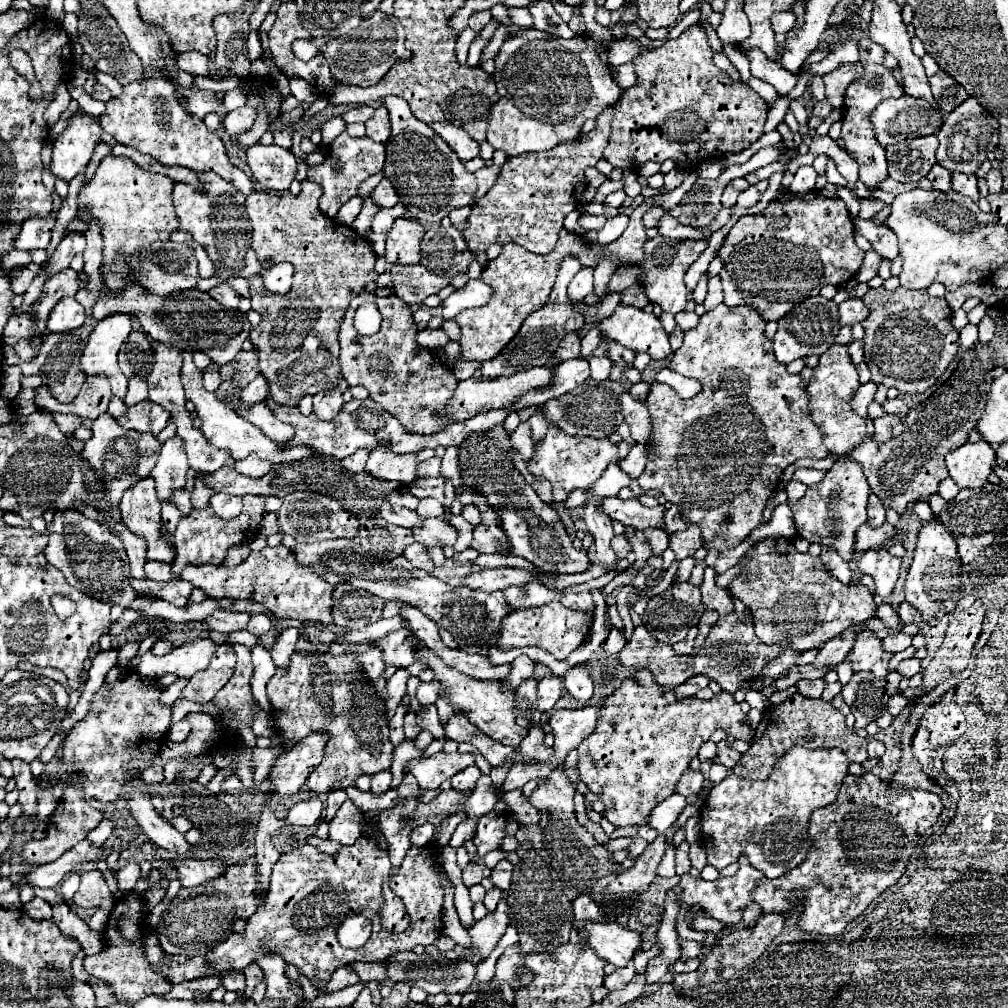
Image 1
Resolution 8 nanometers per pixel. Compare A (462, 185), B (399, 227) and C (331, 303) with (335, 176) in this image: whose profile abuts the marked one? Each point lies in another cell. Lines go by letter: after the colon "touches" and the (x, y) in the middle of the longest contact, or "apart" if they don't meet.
A: touches (384, 157)
B: apart
C: touches (320, 197)

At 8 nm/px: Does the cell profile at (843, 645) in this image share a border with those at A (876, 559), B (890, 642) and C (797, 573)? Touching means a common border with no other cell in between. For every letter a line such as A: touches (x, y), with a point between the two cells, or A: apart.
A: apart
B: apart
C: touches (835, 636)

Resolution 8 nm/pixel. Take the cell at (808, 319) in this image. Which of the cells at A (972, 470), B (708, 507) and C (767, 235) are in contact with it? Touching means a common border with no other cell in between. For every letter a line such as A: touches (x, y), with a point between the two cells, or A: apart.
A: apart
B: touches (775, 354)
C: touches (796, 303)

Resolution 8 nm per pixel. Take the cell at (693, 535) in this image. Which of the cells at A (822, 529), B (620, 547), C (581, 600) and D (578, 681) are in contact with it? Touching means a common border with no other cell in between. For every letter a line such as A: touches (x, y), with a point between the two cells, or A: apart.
A: apart
B: apart
C: apart
D: apart

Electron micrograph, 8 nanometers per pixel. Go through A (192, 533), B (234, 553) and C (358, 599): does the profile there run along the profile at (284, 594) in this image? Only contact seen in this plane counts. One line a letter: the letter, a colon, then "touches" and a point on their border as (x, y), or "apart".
A: touches (197, 564)
B: touches (237, 564)
C: touches (331, 605)

